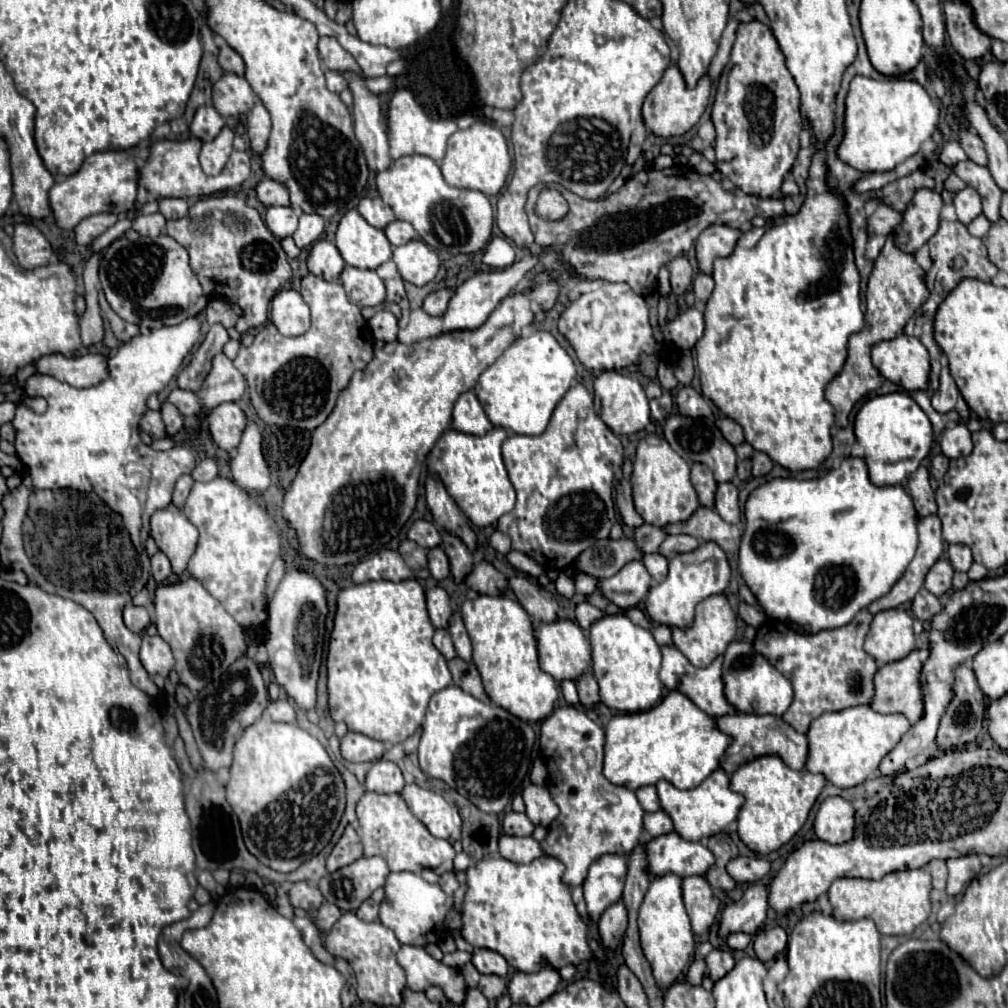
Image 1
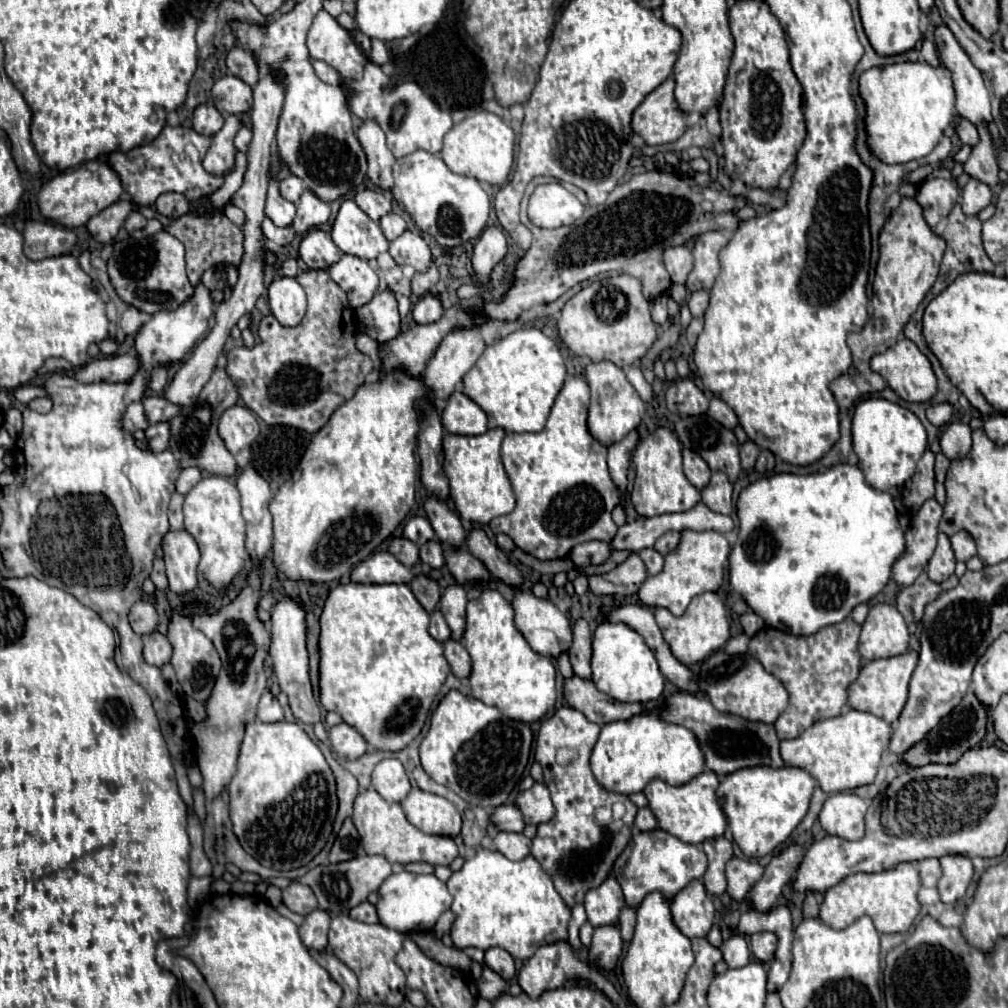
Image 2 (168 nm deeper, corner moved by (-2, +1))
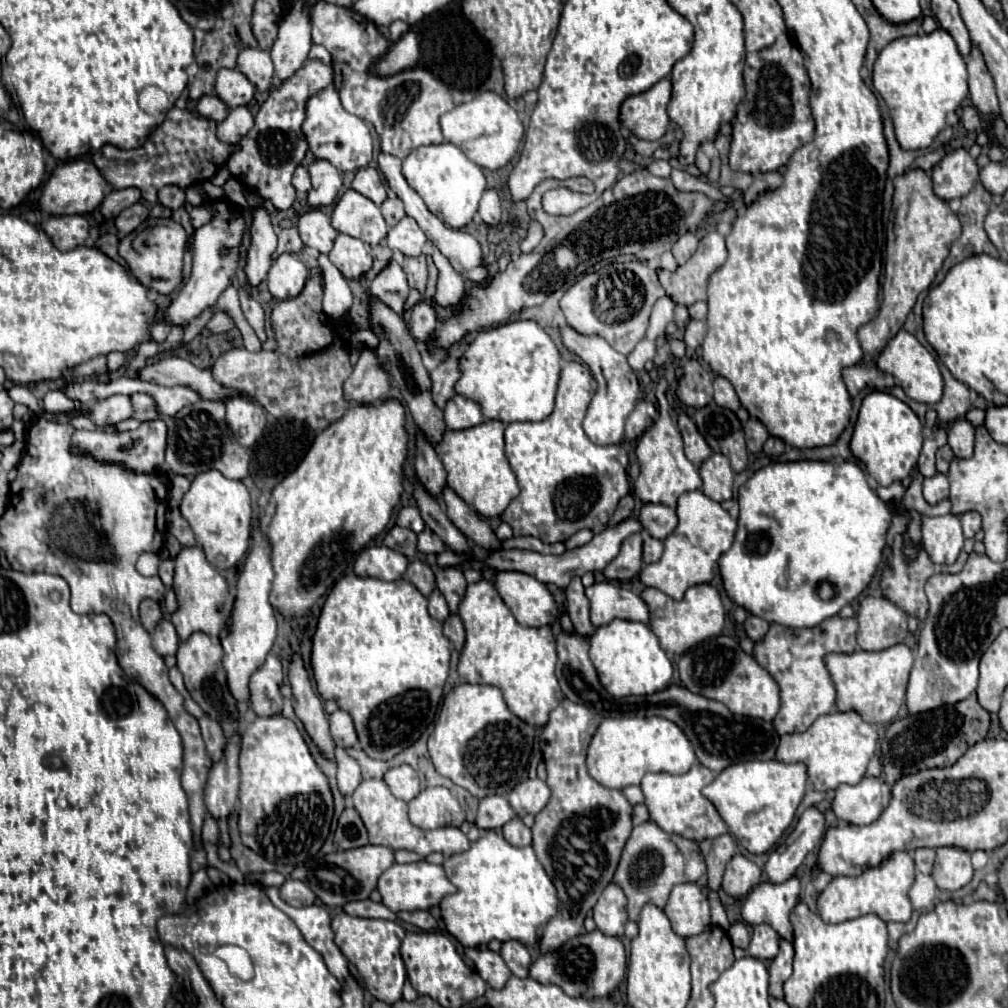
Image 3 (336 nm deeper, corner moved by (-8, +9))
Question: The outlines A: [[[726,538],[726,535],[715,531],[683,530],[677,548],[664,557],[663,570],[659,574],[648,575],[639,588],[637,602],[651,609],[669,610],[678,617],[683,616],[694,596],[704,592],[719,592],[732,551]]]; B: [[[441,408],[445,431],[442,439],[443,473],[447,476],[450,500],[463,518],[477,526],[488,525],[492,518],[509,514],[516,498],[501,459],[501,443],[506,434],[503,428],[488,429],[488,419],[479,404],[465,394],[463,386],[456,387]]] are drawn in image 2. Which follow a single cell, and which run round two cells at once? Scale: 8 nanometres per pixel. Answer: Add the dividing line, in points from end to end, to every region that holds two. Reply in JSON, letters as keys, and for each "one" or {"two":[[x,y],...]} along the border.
{"A":"one","B":{"two":[[487,428],[480,434],[445,432]]}}

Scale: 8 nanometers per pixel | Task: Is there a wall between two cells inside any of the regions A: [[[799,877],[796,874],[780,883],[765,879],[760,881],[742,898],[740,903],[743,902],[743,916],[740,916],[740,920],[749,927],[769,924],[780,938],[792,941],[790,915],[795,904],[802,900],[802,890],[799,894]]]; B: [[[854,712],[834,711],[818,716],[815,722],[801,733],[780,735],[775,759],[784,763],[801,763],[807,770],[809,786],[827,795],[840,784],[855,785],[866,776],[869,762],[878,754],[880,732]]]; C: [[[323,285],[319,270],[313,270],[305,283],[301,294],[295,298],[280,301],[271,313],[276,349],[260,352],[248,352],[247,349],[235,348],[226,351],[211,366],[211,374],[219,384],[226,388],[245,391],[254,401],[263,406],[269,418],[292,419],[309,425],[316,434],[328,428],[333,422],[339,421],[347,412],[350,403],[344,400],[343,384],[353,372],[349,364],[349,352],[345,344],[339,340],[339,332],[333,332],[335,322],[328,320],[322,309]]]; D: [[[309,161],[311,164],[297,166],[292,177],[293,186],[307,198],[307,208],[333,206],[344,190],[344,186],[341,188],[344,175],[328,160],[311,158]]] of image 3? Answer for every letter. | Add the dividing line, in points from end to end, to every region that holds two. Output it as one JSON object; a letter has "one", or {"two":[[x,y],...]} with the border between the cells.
{"A":"one","B":"one","C":"one","D":{"two":[[307,164],[311,187],[304,194]]}}

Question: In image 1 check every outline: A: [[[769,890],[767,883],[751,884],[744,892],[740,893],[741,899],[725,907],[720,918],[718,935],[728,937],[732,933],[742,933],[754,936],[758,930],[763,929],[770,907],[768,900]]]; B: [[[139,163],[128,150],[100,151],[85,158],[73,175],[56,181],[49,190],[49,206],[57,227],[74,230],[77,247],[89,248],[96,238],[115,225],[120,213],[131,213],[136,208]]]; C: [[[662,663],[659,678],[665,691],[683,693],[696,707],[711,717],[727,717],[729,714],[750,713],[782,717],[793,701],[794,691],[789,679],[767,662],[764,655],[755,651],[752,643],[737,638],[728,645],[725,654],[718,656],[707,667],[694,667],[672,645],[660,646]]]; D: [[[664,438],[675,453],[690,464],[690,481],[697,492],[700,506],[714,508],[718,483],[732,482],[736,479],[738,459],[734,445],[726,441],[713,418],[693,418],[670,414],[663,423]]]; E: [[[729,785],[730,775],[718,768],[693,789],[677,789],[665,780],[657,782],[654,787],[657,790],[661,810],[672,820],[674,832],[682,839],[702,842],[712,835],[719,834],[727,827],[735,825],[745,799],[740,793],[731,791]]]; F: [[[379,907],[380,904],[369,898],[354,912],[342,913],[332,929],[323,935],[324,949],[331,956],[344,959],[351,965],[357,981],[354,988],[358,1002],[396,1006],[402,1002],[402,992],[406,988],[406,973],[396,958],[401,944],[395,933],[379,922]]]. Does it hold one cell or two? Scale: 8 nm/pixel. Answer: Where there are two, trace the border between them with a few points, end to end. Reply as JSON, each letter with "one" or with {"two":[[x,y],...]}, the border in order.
{"A":"one","B":{"two":[[118,214],[113,212],[90,214],[74,229]]},"C":{"two":[[723,655],[721,677],[723,679],[724,697],[736,711]]},"D":{"two":[[690,464],[696,461],[702,462],[718,482]]},"E":"one","F":{"two":[[353,912],[363,920],[378,921]]}}

